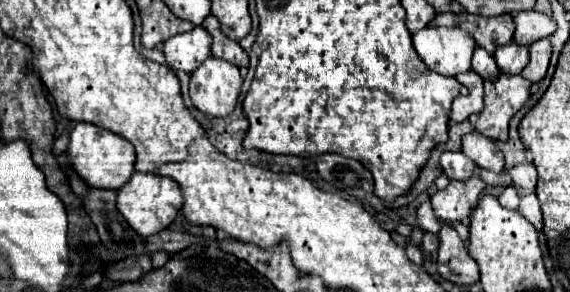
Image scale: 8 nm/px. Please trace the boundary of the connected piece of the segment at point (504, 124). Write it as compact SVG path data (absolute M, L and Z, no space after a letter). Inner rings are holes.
M501 74L495 82L485 82L485 108L473 116L473 128L491 140L507 142L509 120L529 98L531 82L519 74Z

